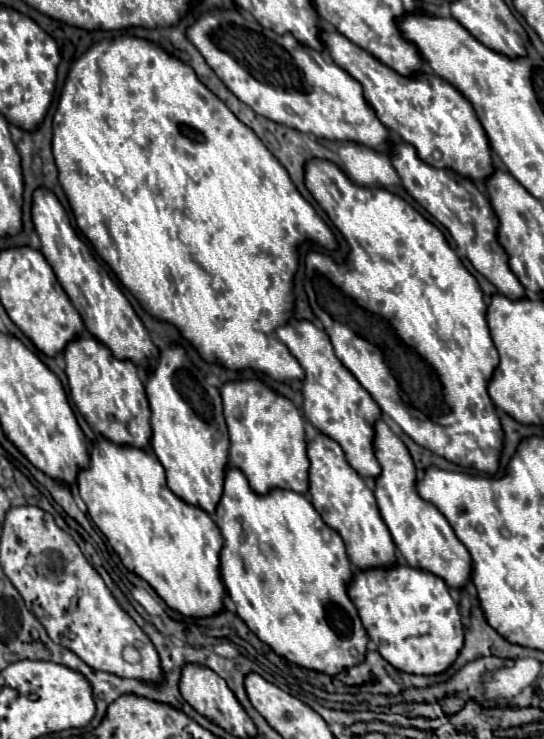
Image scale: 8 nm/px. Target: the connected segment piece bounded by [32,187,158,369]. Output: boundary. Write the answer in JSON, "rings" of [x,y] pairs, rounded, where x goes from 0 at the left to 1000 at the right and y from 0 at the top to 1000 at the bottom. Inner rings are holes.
{"rings":[[[74,253],[59,261],[59,299],[77,329],[74,340],[99,364],[132,413],[151,426],[158,448],[184,459],[191,467],[199,467],[217,486],[239,486],[268,499],[279,497],[290,486],[290,472],[279,464],[268,442],[261,440],[257,429],[243,418],[239,407],[232,405],[217,383],[202,378],[195,364],[173,350],[162,332],[143,321],[143,315],[129,304],[125,288],[118,286],[114,275],[92,256]]]}

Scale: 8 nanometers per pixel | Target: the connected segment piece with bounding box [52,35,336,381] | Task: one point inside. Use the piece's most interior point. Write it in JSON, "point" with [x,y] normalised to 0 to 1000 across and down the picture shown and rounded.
{"point":[360,294]}

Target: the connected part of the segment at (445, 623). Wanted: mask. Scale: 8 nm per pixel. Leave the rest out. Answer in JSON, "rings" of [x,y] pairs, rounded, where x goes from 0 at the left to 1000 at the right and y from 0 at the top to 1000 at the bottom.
{"rings":[[[732,762],[721,767],[662,770],[640,789],[640,805],[695,884],[728,905],[794,913],[813,911],[838,892],[853,870],[853,846],[842,816],[805,778]]]}

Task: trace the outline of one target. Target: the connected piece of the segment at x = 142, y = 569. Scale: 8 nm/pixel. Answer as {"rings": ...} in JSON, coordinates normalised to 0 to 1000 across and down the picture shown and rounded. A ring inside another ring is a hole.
{"rings":[[[180,589],[165,608],[165,627],[143,640],[140,654],[147,662],[147,673],[162,686],[162,697],[195,724],[199,735],[217,748],[228,767],[272,786],[309,821],[331,827],[342,835],[386,835],[412,821],[412,789],[401,773],[401,754],[408,743],[404,716],[375,689],[346,683],[309,662],[301,648],[301,632],[272,608],[213,602],[202,594]]]}

